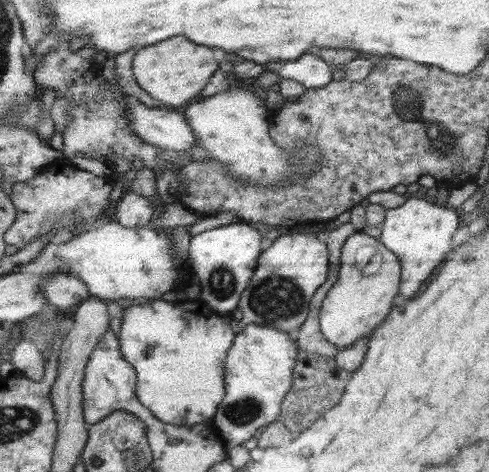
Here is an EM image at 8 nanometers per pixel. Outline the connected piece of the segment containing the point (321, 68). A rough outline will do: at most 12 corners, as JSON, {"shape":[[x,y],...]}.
{"shape":[[313,53],[271,61],[264,70],[307,89],[332,81],[334,66]]}

